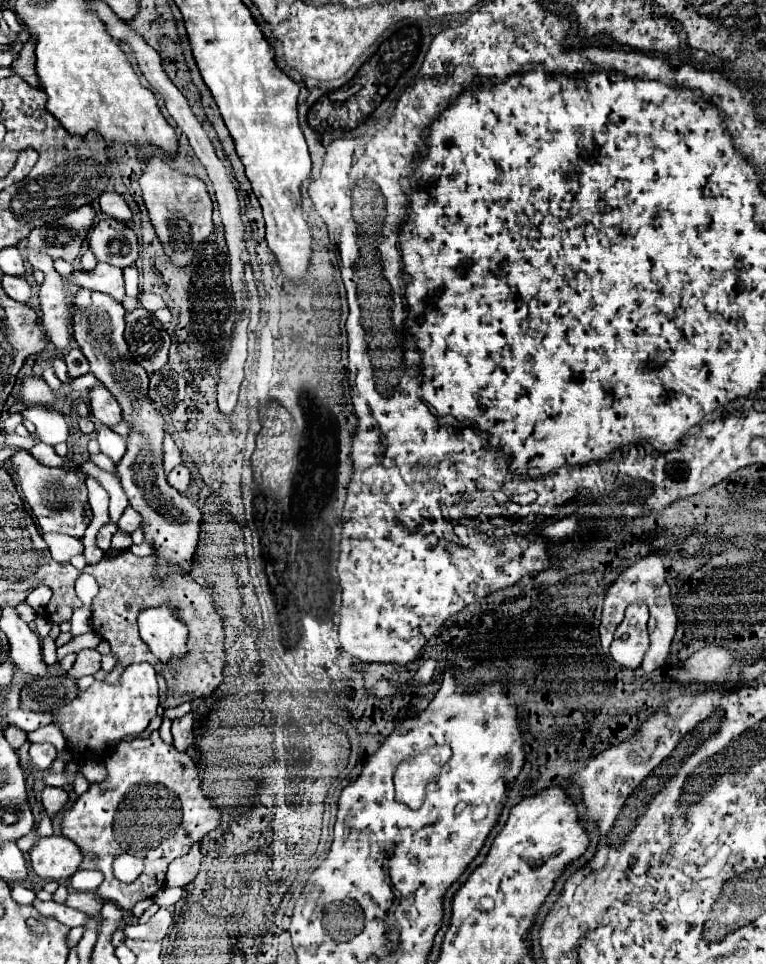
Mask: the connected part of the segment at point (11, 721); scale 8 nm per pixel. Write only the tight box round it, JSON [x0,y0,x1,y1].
[5,709,51,733]

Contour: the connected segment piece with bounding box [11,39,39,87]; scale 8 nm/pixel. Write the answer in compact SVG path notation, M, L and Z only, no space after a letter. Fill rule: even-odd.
M29 39L19 57L11 63L11 71L19 77L23 77L31 87L39 87L39 79L37 79L37 73L35 73L35 41Z

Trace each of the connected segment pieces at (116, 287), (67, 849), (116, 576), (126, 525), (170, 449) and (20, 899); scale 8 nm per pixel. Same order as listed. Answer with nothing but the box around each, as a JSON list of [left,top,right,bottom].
[[73,263,125,301],[29,837,83,879],[82,551,225,707],[119,505,141,533],[163,433,181,475],[11,885,35,905]]

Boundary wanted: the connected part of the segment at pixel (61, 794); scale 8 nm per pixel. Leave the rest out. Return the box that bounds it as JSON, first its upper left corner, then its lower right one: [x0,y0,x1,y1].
[41,787,69,817]

